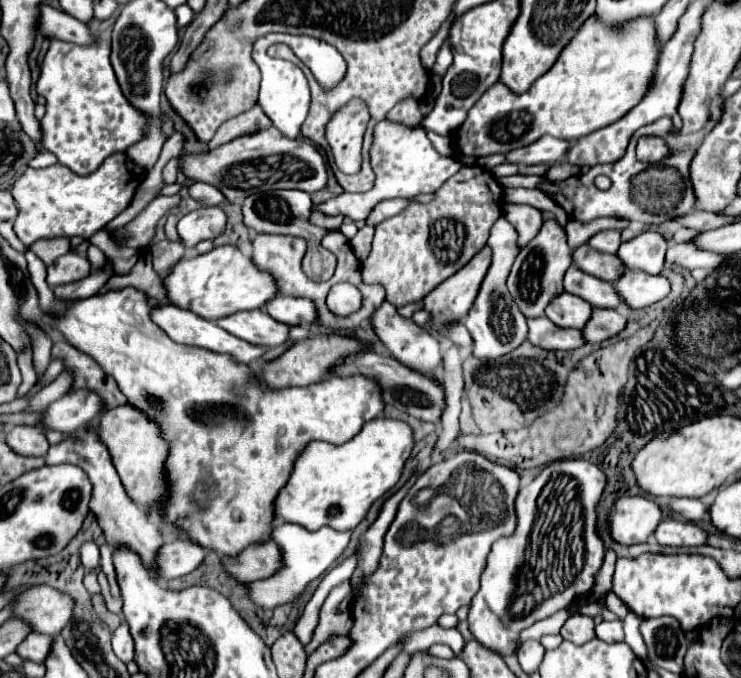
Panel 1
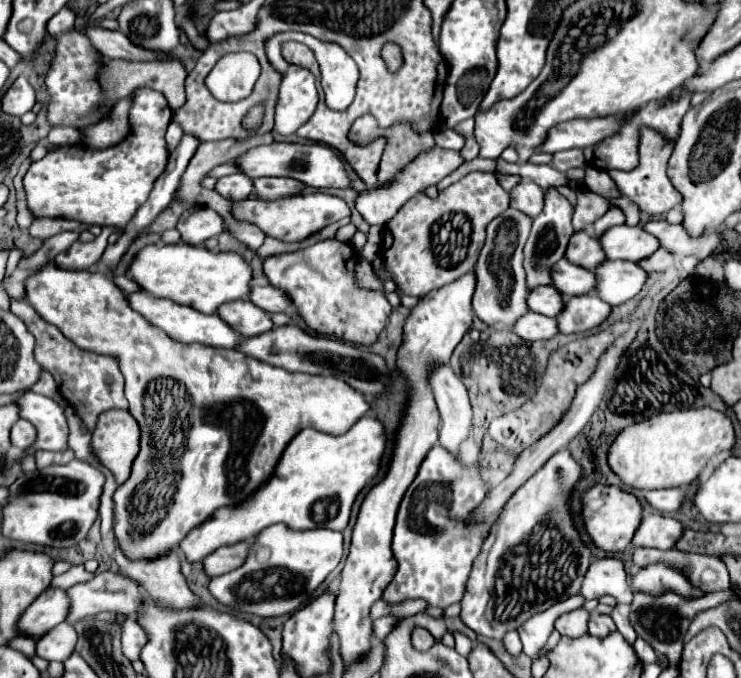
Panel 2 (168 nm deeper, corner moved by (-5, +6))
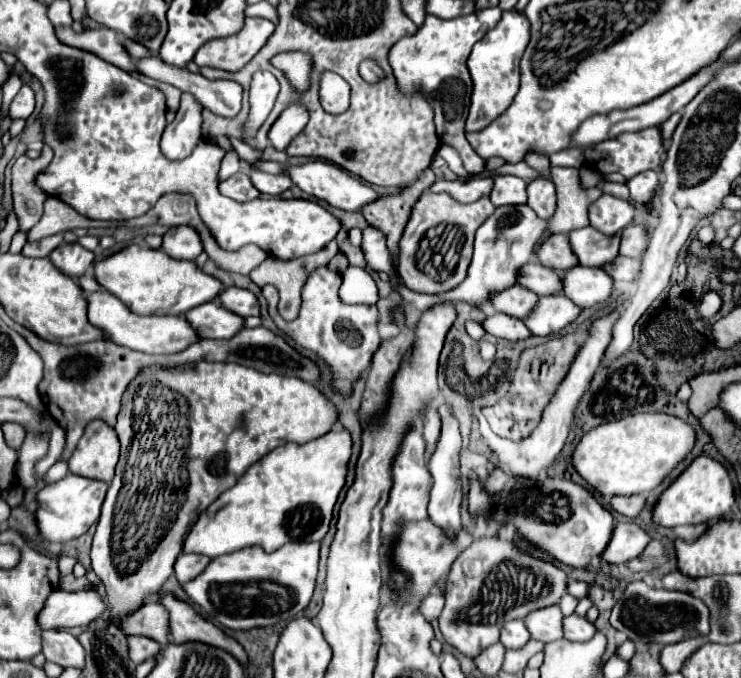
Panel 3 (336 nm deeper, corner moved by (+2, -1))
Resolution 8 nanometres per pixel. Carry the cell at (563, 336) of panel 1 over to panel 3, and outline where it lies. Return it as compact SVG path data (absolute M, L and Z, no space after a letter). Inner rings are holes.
M490 314L484 322L482 322L482 328L496 336L496 338L504 338L504 340L522 340L522 338L528 338L528 330L524 326L522 320L516 320L512 316L506 316L506 314Z

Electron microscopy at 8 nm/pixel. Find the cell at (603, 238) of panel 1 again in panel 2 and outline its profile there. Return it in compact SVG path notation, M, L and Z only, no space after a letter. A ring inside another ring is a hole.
M611 205L609 211L607 211L607 215L603 215L601 219L597 219L597 221L593 223L593 225L595 225L595 235L601 237L607 229L611 229L611 227L615 227L615 225L623 225L623 223L625 223L625 213L623 213L619 207Z

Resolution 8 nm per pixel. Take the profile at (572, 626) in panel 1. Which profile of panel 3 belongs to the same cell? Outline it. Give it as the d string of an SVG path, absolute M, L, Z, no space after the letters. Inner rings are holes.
M546 606L546 608L540 608L540 610L532 610L524 618L524 624L526 624L526 628L528 628L528 632L534 640L548 644L552 640L562 638L560 620L562 620L560 608L558 606Z

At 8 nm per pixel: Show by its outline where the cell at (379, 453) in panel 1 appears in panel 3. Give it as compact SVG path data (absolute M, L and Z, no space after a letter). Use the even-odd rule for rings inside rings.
M330 430L328 434L310 440L306 444L282 444L252 464L236 486L228 488L216 500L216 514L210 518L202 512L196 524L190 528L184 540L184 552L204 554L216 558L222 554L232 554L248 546L260 546L266 552L278 550L286 542L320 542L328 532L332 520L332 508L346 480L346 466L352 454L352 438L348 430Z

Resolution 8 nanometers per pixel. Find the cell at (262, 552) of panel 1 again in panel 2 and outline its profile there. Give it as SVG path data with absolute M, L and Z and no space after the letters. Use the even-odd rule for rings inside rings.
M241 541L241 543L229 545L229 547L217 549L213 555L203 559L207 575L217 577L217 575L223 575L223 573L229 573L229 571L241 567L243 561L249 555L249 547L251 545L253 545L253 541Z

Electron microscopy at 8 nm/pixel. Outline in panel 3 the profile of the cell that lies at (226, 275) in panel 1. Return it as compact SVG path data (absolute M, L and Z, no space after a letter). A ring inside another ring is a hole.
M126 246L120 252L94 264L96 282L110 294L120 298L136 314L180 316L190 308L214 300L224 288L216 278L198 270L194 262L176 262L168 258L162 250L152 250L148 246Z

